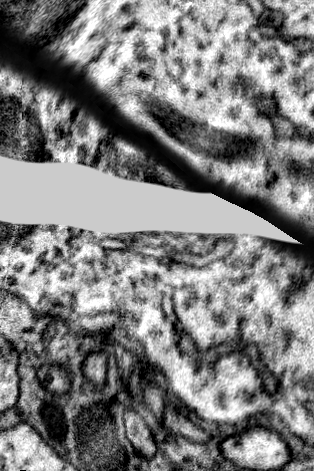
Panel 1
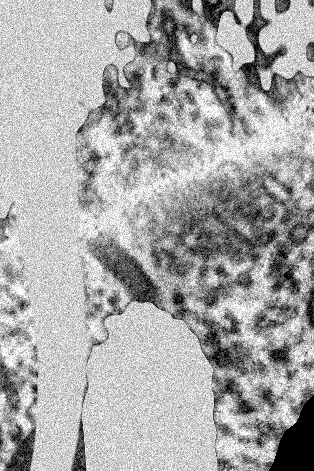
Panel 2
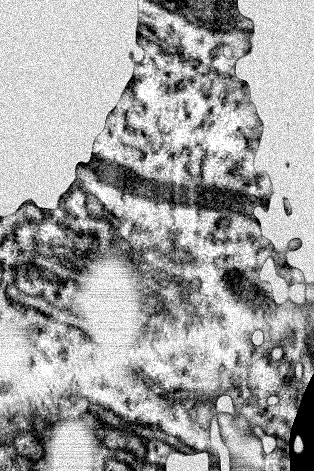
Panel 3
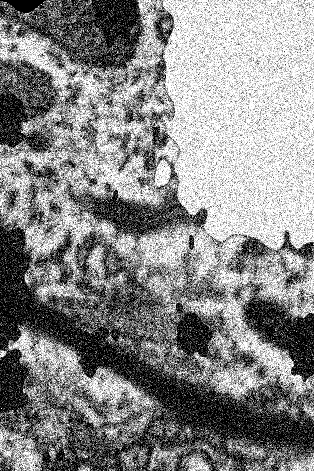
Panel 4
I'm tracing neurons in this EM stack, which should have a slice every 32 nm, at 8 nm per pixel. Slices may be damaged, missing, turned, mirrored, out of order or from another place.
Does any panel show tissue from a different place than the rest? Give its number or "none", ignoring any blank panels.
none

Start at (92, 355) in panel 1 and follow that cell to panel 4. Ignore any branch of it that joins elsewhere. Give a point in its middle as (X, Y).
(134, 459)

